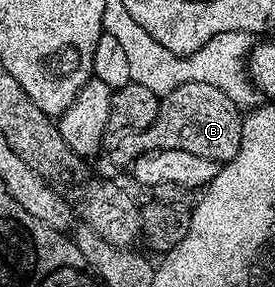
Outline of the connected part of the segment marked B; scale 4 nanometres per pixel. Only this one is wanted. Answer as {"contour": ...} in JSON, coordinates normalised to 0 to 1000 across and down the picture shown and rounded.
{"contour":[[[680,286],[585,341],[560,436],[516,460],[440,474],[400,547],[422,575],[469,578],[531,523],[662,516],[684,533],[818,568],[844,557],[876,512],[880,429],[884,397],[869,362],[836,348],[807,310],[756,286]]]}

